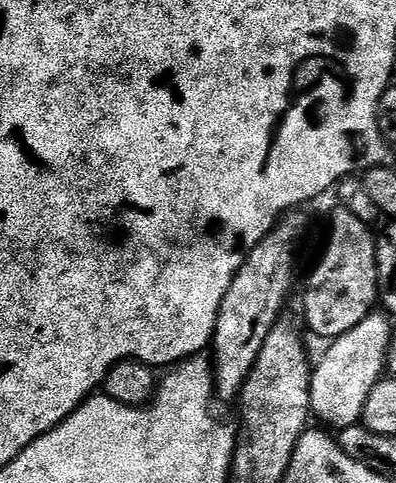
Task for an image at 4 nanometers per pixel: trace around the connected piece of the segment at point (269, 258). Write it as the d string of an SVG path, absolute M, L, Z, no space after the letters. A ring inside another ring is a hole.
M291 212L278 219L266 235L249 247L245 255L242 267L234 273L232 288L224 296L220 304L220 312L214 329L214 341L212 343L212 369L214 371L214 385L219 399L230 402L239 397L260 356L260 348L264 348L264 340L268 340L268 332L273 326L279 325L282 314L282 305L290 294L290 285L294 282L294 257L298 254L298 241L302 238L301 213Z

